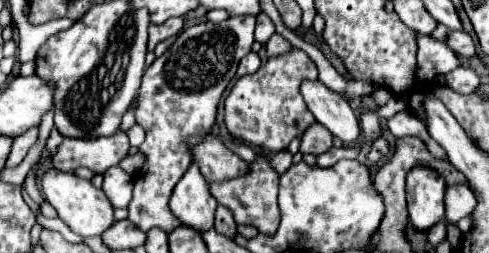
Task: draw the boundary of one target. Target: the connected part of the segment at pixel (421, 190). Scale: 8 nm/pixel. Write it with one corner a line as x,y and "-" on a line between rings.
426,166
412,168
406,178
406,200
410,224
426,232
444,220
444,190
446,182

